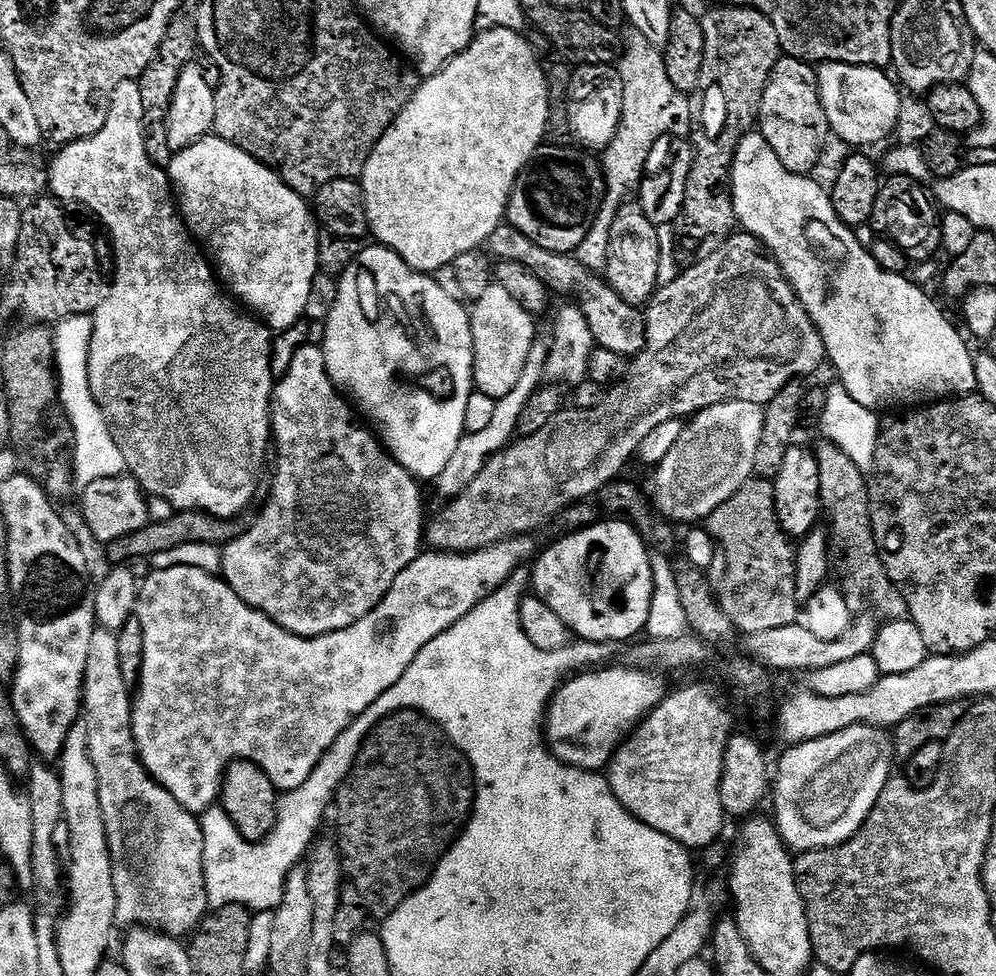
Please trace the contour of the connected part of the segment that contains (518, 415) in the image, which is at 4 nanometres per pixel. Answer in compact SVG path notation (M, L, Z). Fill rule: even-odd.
M544 346L540 347L533 347L530 358L526 362L526 370L520 381L514 386L514 390L510 390L510 394L497 399L494 418L490 418L486 430L465 432L464 437L458 442L454 454L450 457L450 462L446 462L446 470L442 470L442 474L438 477L438 485L440 484L440 492L444 498L455 498L461 492L465 492L470 482L474 482L474 478L482 474L486 462L490 462L490 458L499 456L512 443L517 435L516 427L522 418L522 410L526 410L526 402L530 402L537 388L541 387L542 377L545 375L545 360L549 349Z

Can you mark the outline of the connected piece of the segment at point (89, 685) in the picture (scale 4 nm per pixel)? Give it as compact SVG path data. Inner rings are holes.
M103 626L97 627L96 633L90 640L90 658L86 658L86 674L84 675L84 703L83 711L88 716L88 730L86 729L86 741L90 747L90 755L96 764L96 773L100 778L100 792L104 805L104 824L108 827L108 846L112 850L112 873L114 874L114 890L116 891L116 915L121 921L124 920L128 926L155 926L157 929L166 931L170 936L184 938L193 930L199 928L201 920L210 912L208 907L208 891L206 890L206 874L204 873L204 830L200 826L199 819L189 812L176 795L169 792L159 780L155 779L151 772L145 767L144 760L138 751L137 740L133 735L132 710L134 707L134 696L128 693L129 677L124 675L124 667L120 661L118 650L118 635L113 629Z

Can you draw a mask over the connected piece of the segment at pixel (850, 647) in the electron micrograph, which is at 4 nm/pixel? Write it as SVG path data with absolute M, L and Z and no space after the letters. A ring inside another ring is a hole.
M871 611L862 614L857 613L850 627L838 637L838 639L822 640L818 638L805 623L780 624L778 627L766 627L751 631L748 637L749 652L760 663L769 669L775 670L808 670L820 671L837 665L838 662L849 661L871 653L873 645L876 644L879 625L877 615Z

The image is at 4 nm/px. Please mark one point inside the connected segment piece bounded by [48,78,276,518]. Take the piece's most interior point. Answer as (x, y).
(182, 368)

